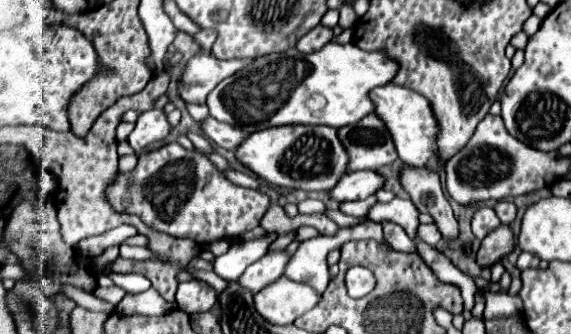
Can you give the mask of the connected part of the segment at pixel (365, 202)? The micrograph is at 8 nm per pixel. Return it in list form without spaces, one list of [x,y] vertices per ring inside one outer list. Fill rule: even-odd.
[[[372,195],[368,199],[362,199],[362,201],[346,201],[340,205],[340,211],[344,211],[346,215],[352,215],[352,217],[366,217],[368,211],[372,209],[372,205],[376,205],[378,199]]]

